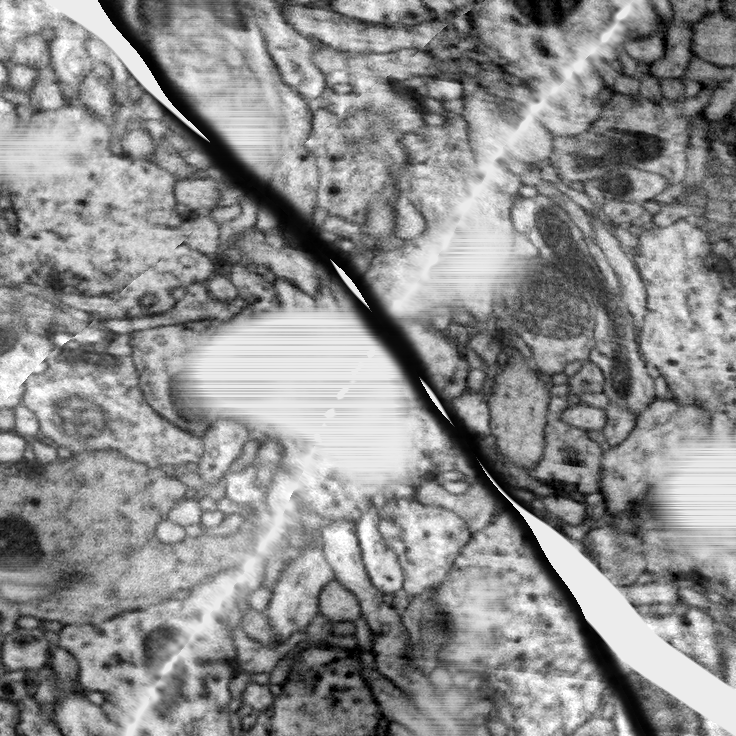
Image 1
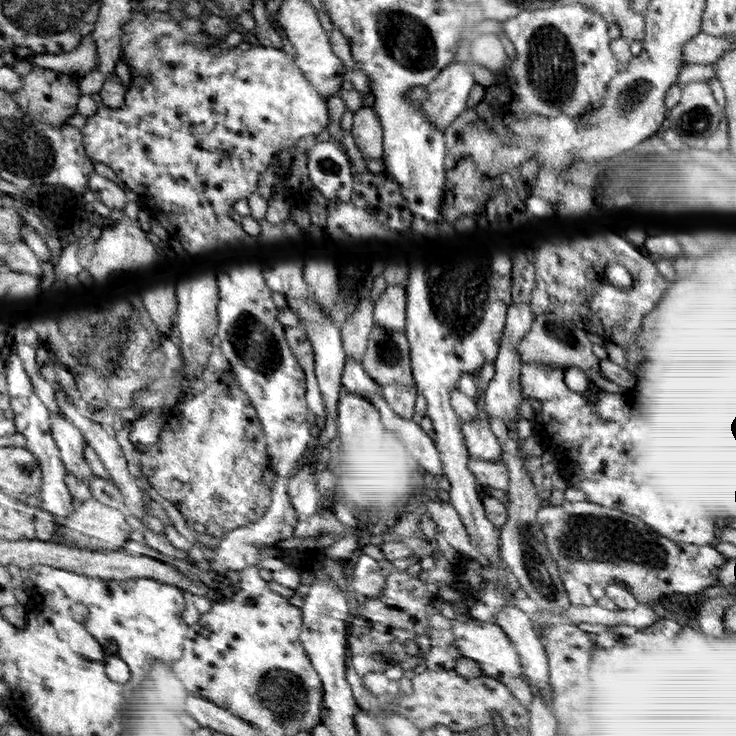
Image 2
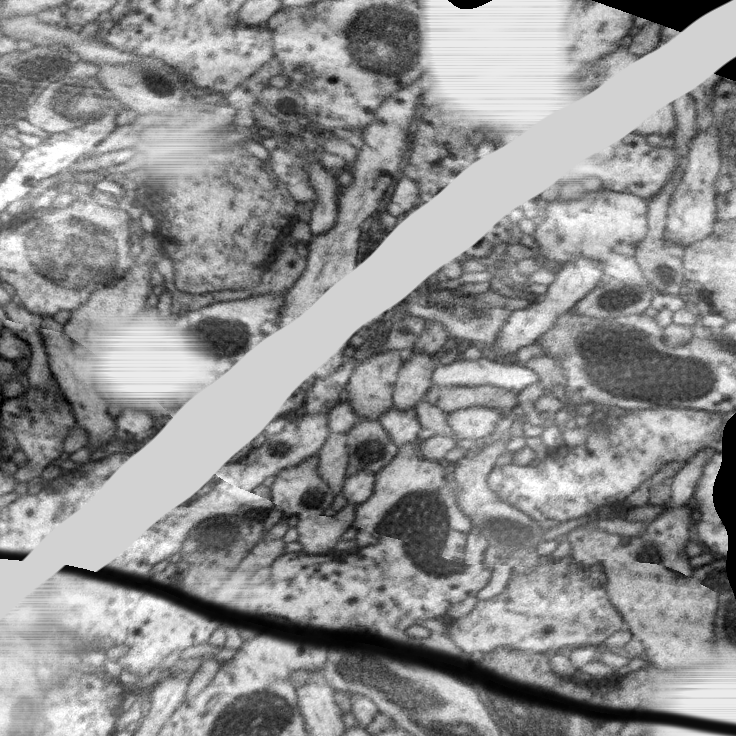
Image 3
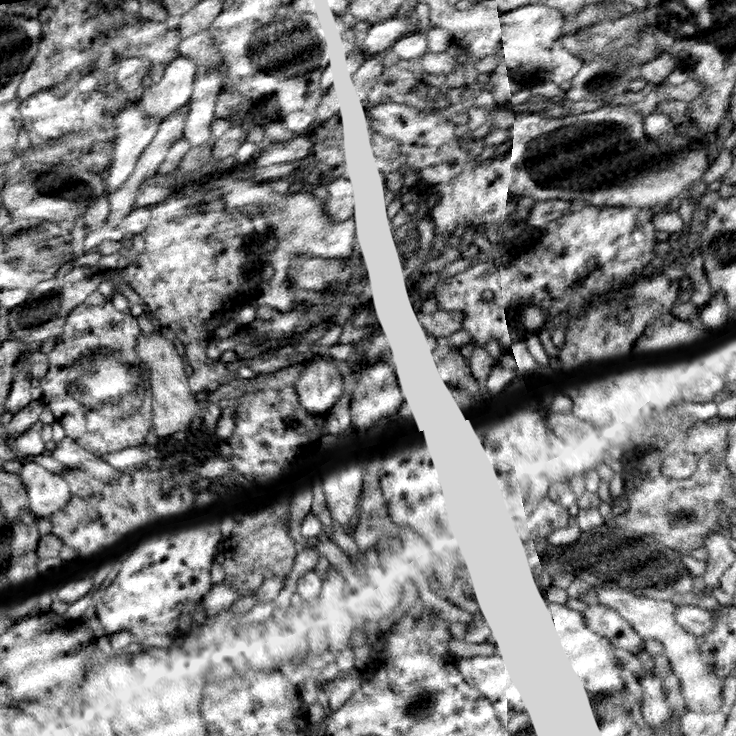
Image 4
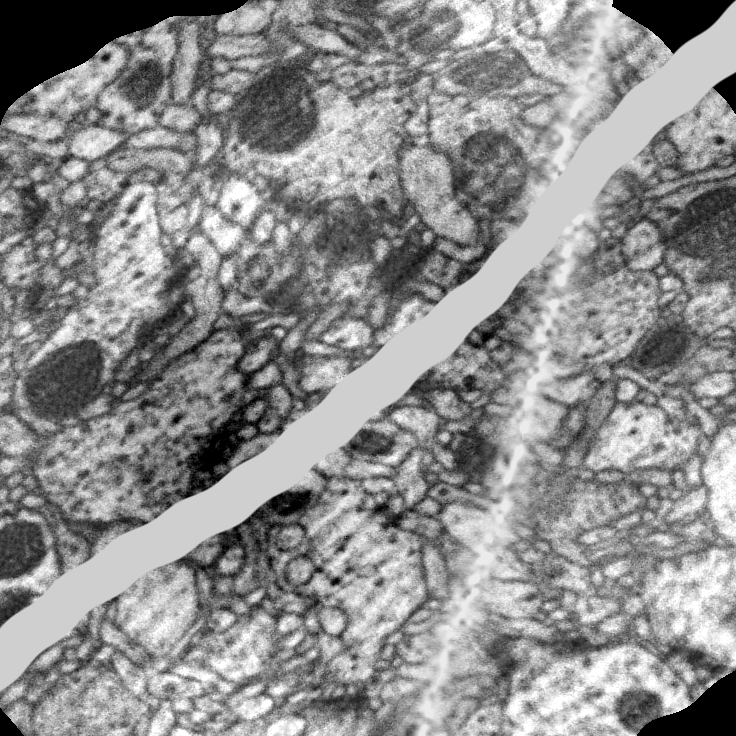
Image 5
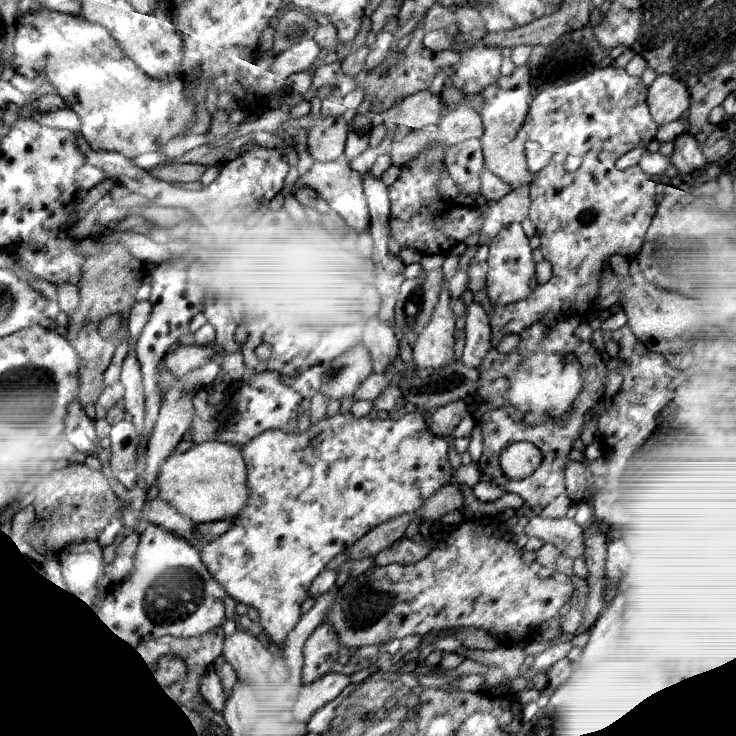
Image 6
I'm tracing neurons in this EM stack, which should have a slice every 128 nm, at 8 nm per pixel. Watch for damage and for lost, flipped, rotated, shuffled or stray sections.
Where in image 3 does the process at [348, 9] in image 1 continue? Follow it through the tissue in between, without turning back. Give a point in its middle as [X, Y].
[344, 56]

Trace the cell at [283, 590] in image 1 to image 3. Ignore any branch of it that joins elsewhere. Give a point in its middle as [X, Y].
[317, 701]

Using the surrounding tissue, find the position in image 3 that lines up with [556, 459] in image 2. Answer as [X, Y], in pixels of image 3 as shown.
[564, 427]

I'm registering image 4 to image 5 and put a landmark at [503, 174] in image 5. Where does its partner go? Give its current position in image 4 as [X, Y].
[98, 387]

